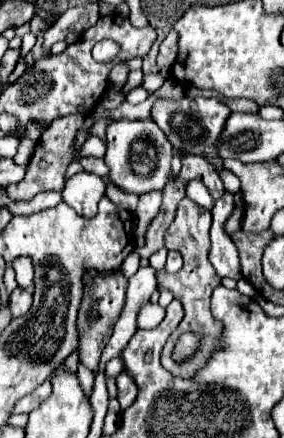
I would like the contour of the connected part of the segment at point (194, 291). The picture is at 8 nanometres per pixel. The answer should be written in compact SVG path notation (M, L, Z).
M183 198L179 202L179 208L177 208L173 224L165 232L165 246L167 246L167 250L177 250L183 256L183 268L177 274L159 272L157 280L159 280L161 286L169 288L175 294L175 298L183 304L183 310L185 310L183 322L179 324L177 332L173 332L173 336L169 338L169 342L165 346L169 354L173 354L173 346L179 340L181 334L193 332L193 334L201 336L201 346L199 348L201 350L205 348L205 354L209 358L211 352L213 352L213 348L217 346L217 336L223 330L222 322L215 320L211 316L211 312L209 312L209 294L213 292L213 288L217 288L221 284L219 274L215 272L215 268L211 266L211 262L207 258L209 250L211 250L209 226L211 226L211 212L205 210L203 206L199 206L197 202L193 202L189 198Z

